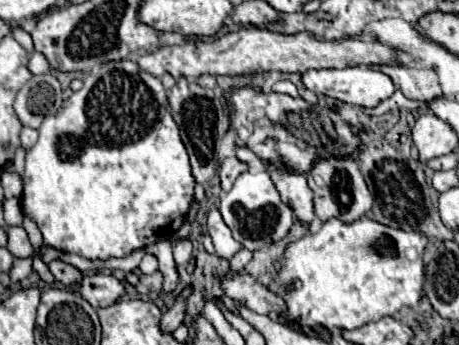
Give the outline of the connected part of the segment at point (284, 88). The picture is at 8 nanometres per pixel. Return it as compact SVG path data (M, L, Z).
M282 80L275 83L272 87L272 91L281 94L287 94L294 98L299 97L297 87L290 81Z

